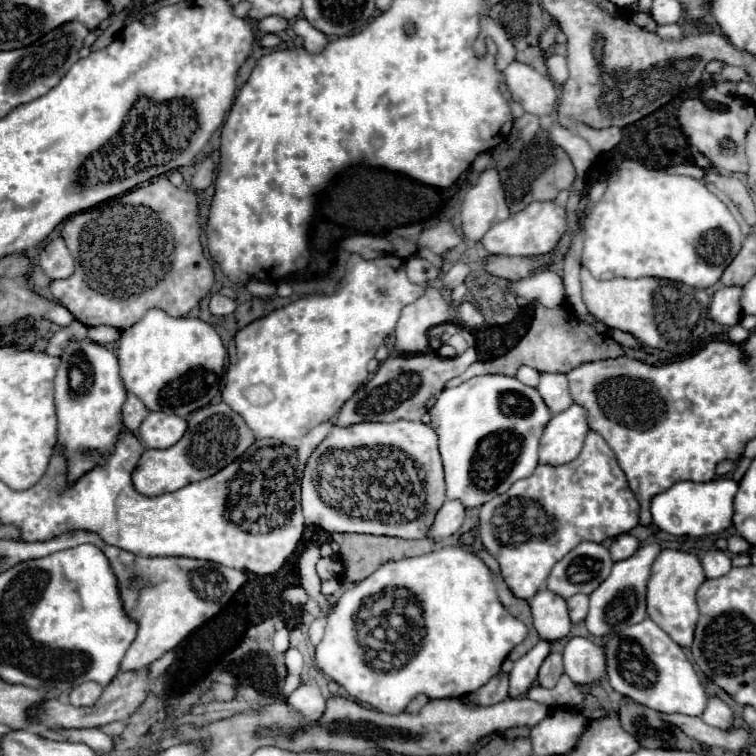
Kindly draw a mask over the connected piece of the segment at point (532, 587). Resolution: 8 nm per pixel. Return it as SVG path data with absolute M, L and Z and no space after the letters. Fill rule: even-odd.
M589 431L577 459L561 467L537 465L535 473L493 497L481 507L479 537L485 549L499 561L509 589L521 597L533 597L549 577L553 565L577 543L603 543L639 525L639 503L619 469L611 447L597 431Z

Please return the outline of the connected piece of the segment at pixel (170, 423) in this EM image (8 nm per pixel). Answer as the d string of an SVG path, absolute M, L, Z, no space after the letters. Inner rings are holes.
M149 413L139 427L139 439L147 449L165 449L177 443L187 429L187 421L177 415Z

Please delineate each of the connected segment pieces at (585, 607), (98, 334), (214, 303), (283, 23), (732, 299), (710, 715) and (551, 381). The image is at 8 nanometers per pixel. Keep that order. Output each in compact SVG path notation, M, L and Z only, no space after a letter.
M573 595L571 599L567 599L569 605L569 617L573 623L579 623L585 619L587 611L589 611L589 597L587 595Z
M89 327L89 339L99 343L99 345L107 345L107 343L115 343L119 339L119 331L113 327Z
M213 293L209 309L211 309L213 315L229 315L229 313L235 311L235 301L225 297L225 295L221 295L221 293Z
M265 17L259 21L259 29L265 31L265 33L281 33L289 27L291 23L287 19L281 19L281 17Z
M723 287L719 291L715 291L711 305L709 305L709 315L715 323L721 325L737 325L741 321L741 305L739 305L739 297L741 297L741 287Z
M711 695L709 701L707 701L707 707L701 715L701 719L713 727L719 727L719 729L729 729L733 725L733 711L731 707L719 699L717 695Z
M541 373L537 391L541 393L551 413L561 413L569 407L569 383L565 373Z

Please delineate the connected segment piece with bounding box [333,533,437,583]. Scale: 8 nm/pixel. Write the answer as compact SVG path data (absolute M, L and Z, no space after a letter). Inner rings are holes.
M333 533L333 539L339 543L339 561L345 567L345 575L341 577L343 583L353 583L369 577L379 567L379 563L385 563L389 559L405 559L437 549L437 543L433 539L405 541L405 539L385 537L385 535L341 535L341 533Z

